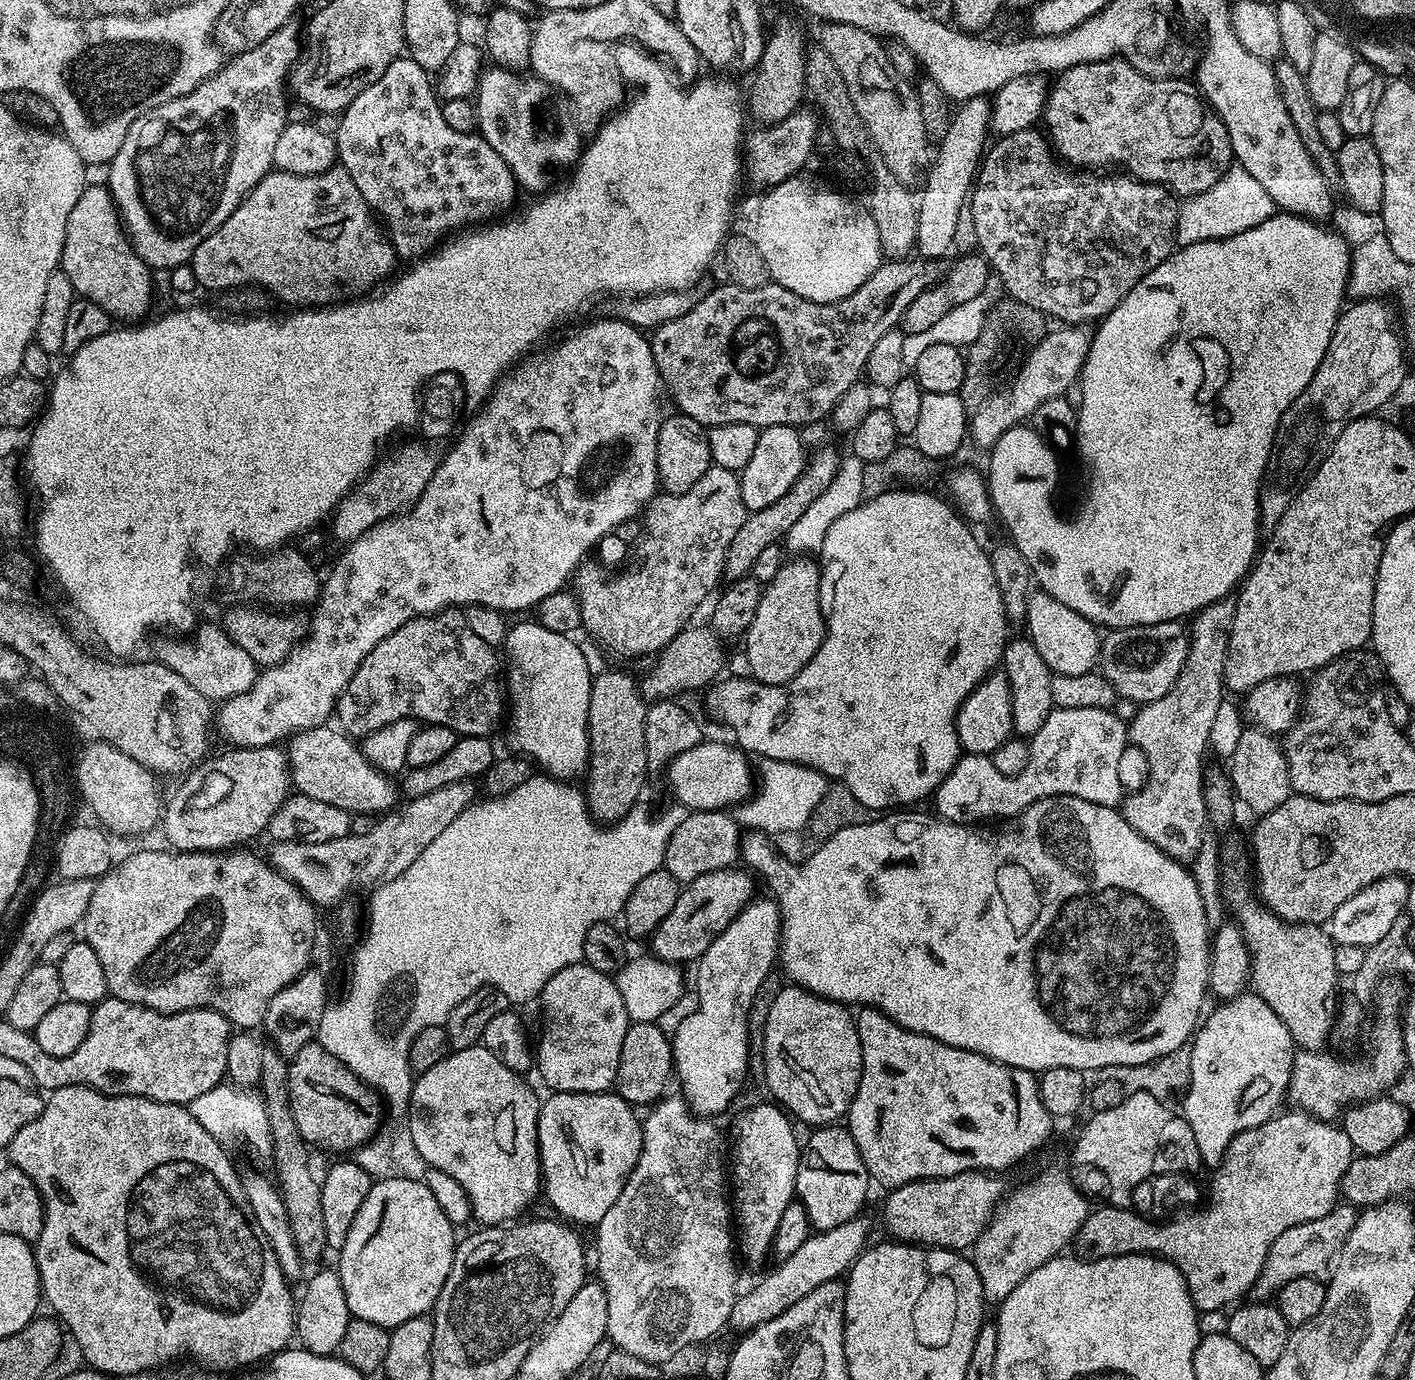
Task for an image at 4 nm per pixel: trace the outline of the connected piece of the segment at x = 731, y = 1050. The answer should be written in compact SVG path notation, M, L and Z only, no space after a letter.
M753 899L752 903L747 904L745 908L738 914L738 918L734 918L734 922L730 922L730 926L726 926L726 930L722 930L722 934L718 934L718 938L714 938L714 942L710 942L710 946L700 955L696 968L696 1000L700 1005L697 1006L696 1012L692 1012L689 1016L684 1016L676 1024L676 1036L671 1037L672 1041L672 1062L674 1065L674 1076L678 1081L684 1083L684 1092L682 1091L682 1099L685 1100L698 1116L706 1116L709 1118L719 1117L719 1112L724 1112L732 1104L732 1099L740 1092L740 1083L744 1080L744 1075L748 1072L748 1011L752 1008L752 1003L756 1000L756 995L760 992L760 987L764 984L764 979L772 972L772 964L777 963L778 953L780 950L780 906L775 899L768 900Z

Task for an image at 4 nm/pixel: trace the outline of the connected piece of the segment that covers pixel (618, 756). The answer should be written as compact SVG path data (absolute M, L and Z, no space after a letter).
M604 672L593 679L588 718L588 781L582 784L593 821L615 822L637 807L644 779L650 776L646 754L647 713L648 704L637 677L628 672Z

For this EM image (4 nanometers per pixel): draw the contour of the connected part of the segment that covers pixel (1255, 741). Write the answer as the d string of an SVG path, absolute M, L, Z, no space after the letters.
M1255 726L1245 729L1232 748L1228 779L1237 799L1256 812L1255 815L1261 816L1280 806L1292 794L1289 767L1283 747L1271 733Z

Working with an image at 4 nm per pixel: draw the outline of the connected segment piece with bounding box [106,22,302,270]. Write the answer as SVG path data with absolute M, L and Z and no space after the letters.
M292 22L283 24L277 32L270 34L260 45L254 46L253 49L246 50L240 55L233 55L209 80L204 80L197 88L190 90L190 94L179 96L170 102L162 102L162 106L154 106L154 110L142 114L128 128L126 142L122 142L122 150L118 150L118 154L112 159L112 163L107 169L109 172L106 187L112 193L112 201L120 211L120 218L124 230L132 242L132 248L149 269L171 270L177 268L179 264L189 263L194 250L198 250L198 242L202 242L202 238L214 234L214 230L218 230L218 226L222 226L222 222L226 222L226 218L230 218L230 214L234 214L234 210L243 202L248 191L265 174L273 171L274 146L277 145L278 136L282 134L284 126L289 122L288 107L290 104L288 100L284 101L284 92L286 96L286 85L289 83L292 67L296 65L296 61L302 55L302 40L299 35L296 37L294 24Z

